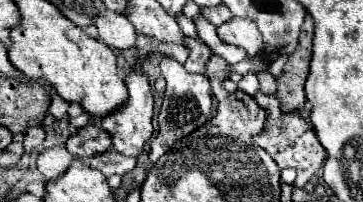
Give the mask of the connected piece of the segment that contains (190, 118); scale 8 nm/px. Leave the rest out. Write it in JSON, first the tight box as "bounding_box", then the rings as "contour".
{"bounding_box":[150,56,214,164],"contour":[[[164,56],[160,62],[162,76],[166,78],[166,92],[162,100],[162,108],[158,112],[158,134],[150,142],[150,162],[154,164],[164,152],[170,150],[170,146],[180,140],[182,136],[188,136],[194,128],[200,128],[204,120],[210,120],[214,116],[214,96],[210,82],[204,74],[190,74],[184,70],[182,64],[178,64],[174,58]]]}

